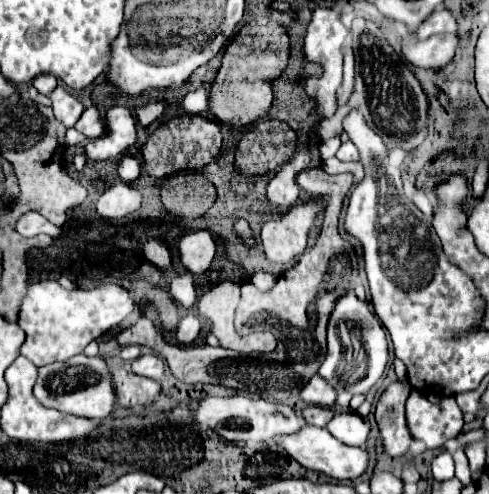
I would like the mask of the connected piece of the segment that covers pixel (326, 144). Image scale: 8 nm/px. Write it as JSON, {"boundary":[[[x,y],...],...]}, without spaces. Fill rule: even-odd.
{"boundary":[[[334,137],[328,141],[322,141],[318,147],[321,154],[321,158],[325,159],[327,157],[334,156],[335,151],[340,147],[340,145],[340,137]]]}

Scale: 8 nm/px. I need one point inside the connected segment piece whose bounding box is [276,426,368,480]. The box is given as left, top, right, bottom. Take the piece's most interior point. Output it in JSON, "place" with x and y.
{"place":[316,448]}

